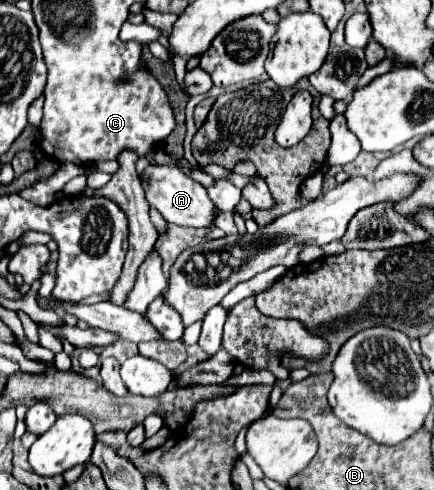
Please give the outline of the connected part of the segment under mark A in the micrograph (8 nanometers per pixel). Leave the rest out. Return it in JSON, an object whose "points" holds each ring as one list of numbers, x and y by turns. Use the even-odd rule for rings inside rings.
{"points":[[149,165,143,173,143,189,149,205,155,207,169,223,183,227,211,227,215,223,215,203,209,201,207,189,177,167]]}

